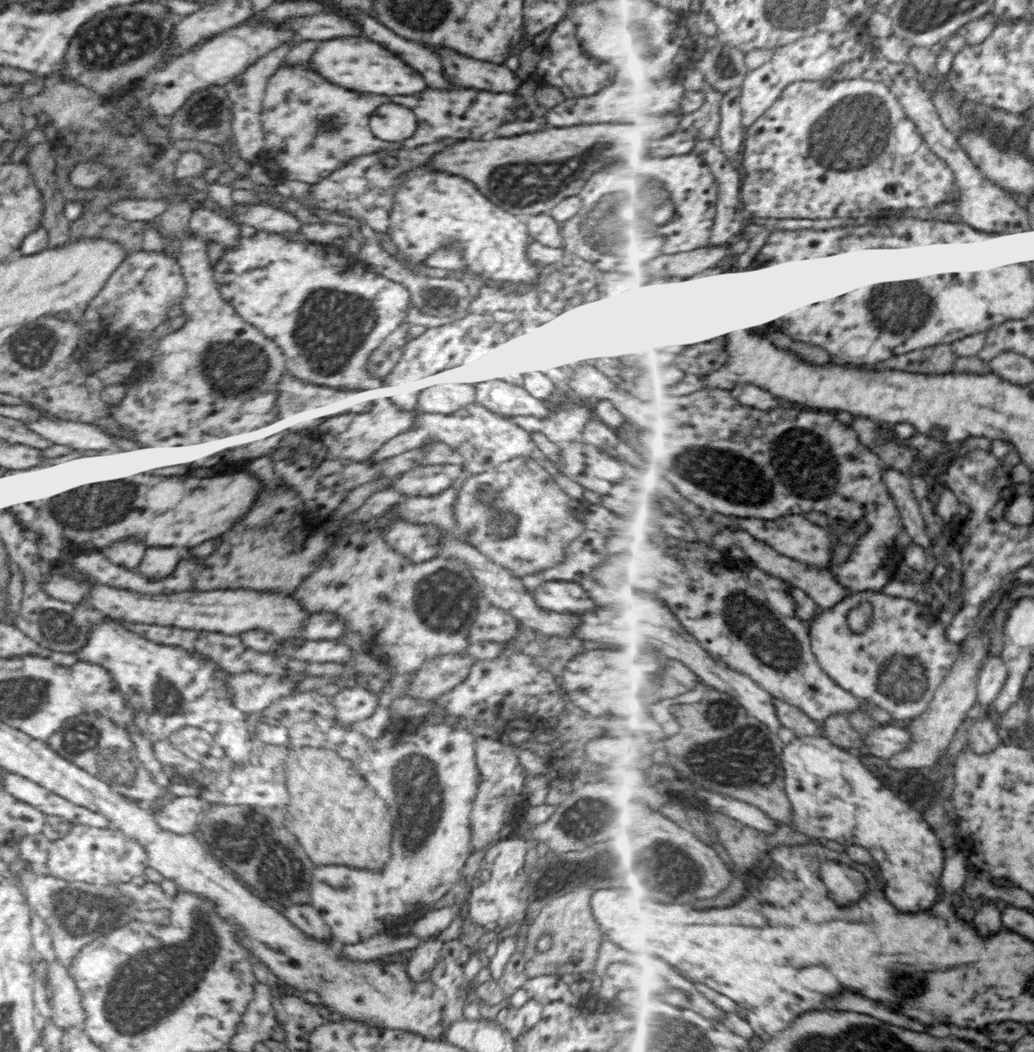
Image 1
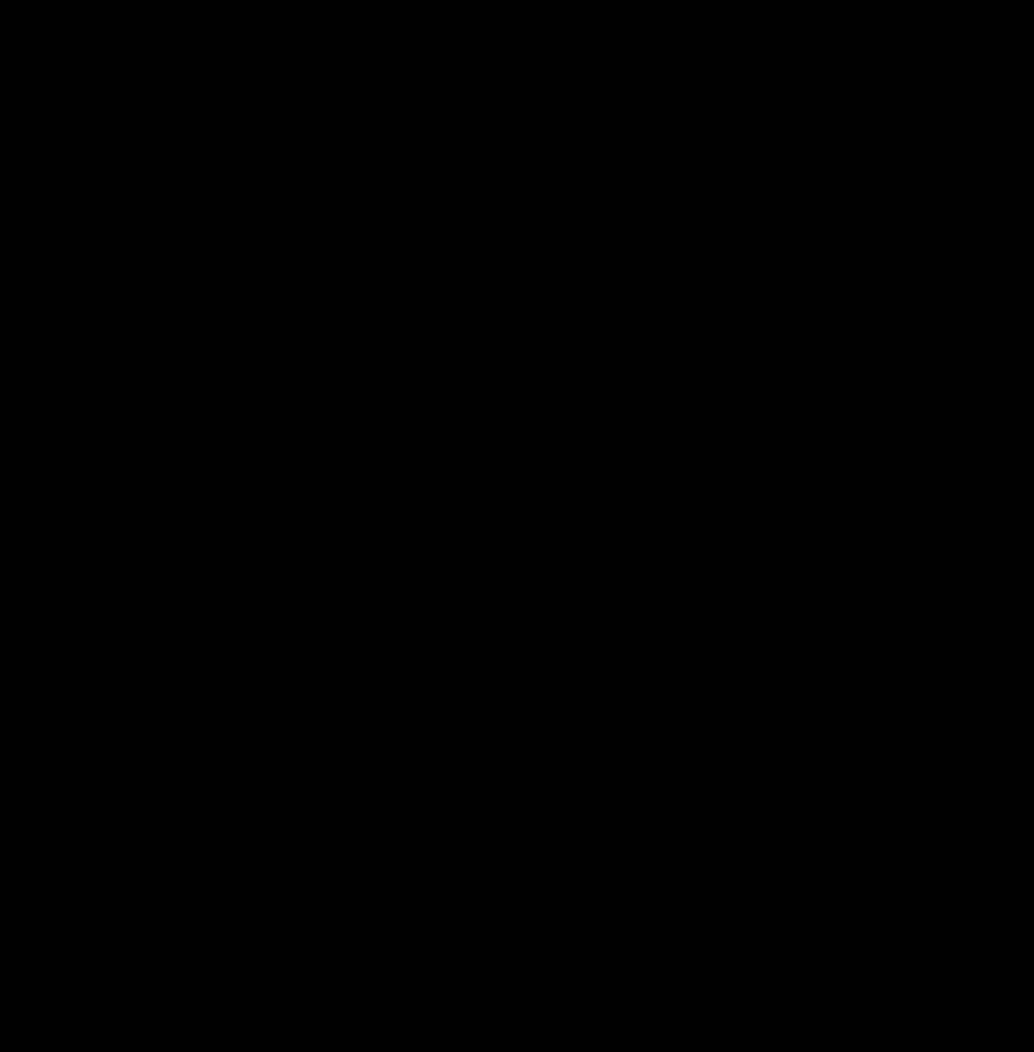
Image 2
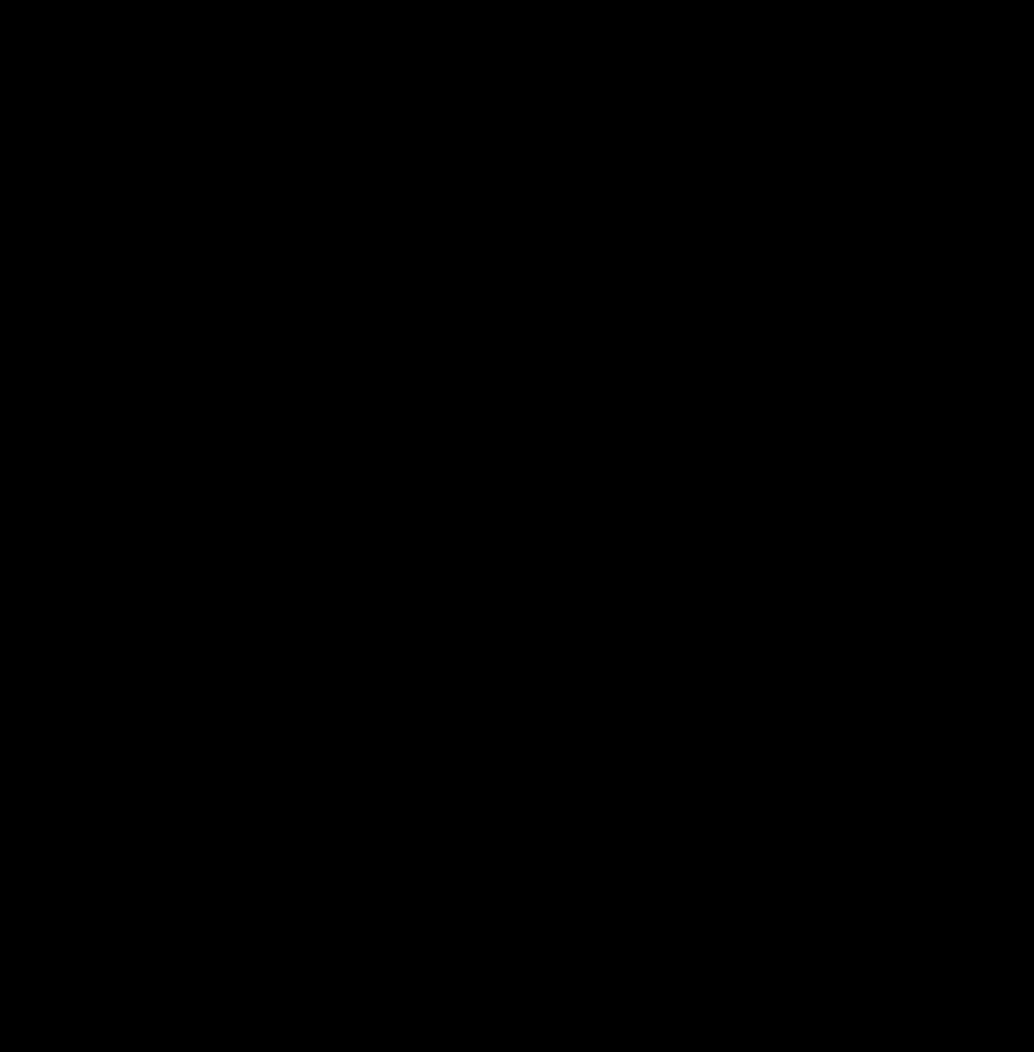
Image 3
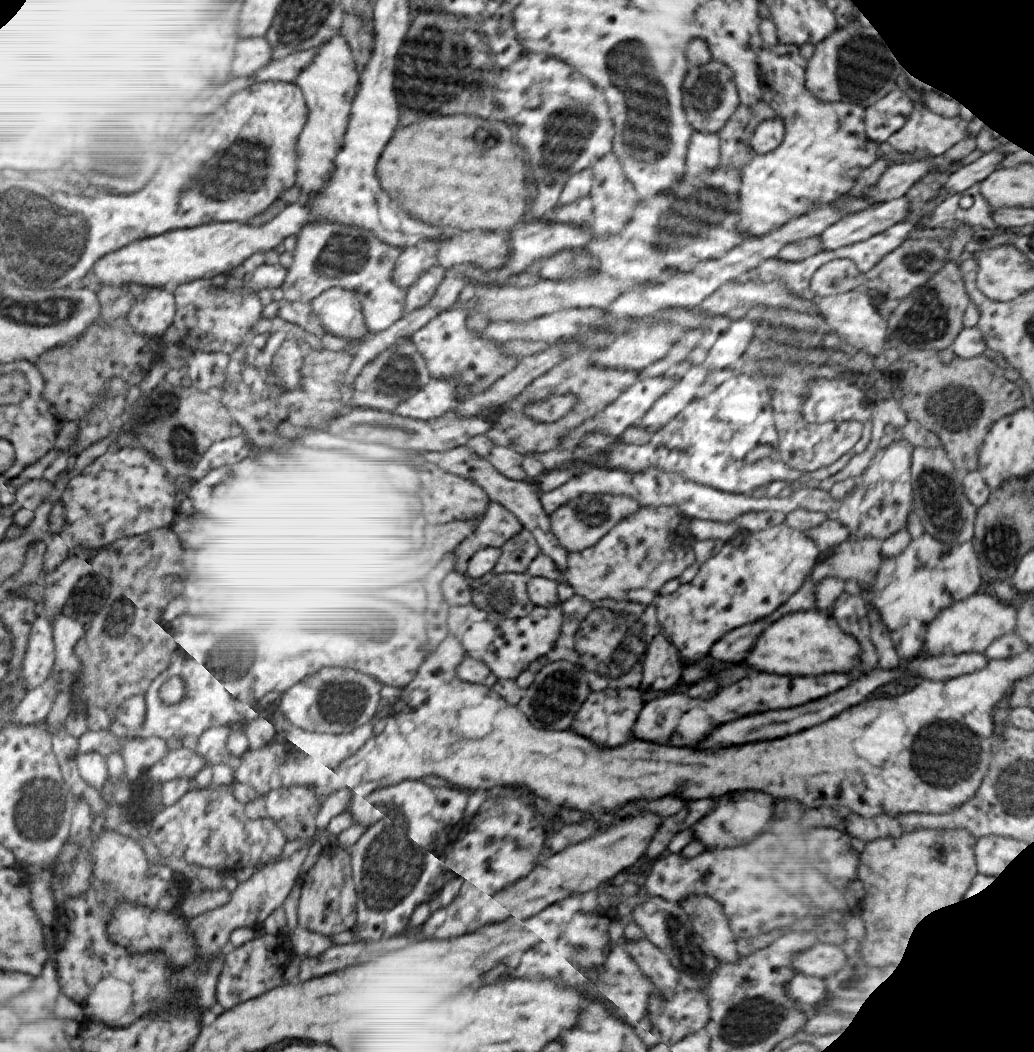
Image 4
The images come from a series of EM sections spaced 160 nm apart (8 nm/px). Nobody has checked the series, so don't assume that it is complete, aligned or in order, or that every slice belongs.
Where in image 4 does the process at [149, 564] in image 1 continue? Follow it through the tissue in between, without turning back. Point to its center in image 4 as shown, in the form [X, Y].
[622, 25]

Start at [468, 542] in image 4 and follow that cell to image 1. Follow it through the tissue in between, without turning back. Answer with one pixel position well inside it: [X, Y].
[483, 436]

